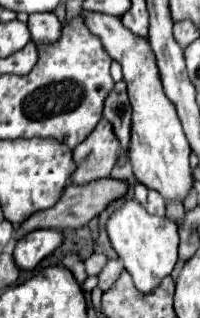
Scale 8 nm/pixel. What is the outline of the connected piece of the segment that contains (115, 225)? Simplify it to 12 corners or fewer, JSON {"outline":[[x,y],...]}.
{"outline":[[134,198],[106,230],[134,286],[150,294],[178,260],[178,228]]}

